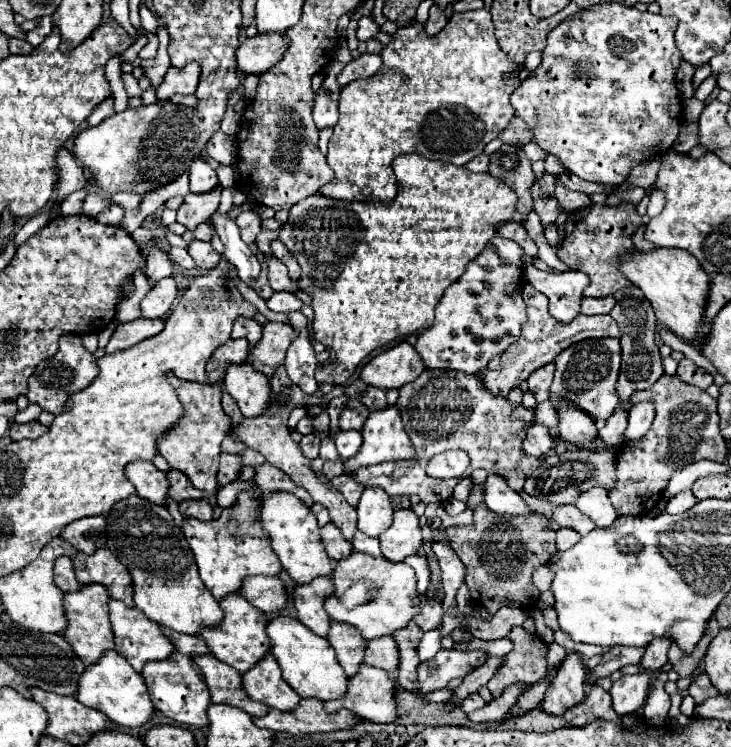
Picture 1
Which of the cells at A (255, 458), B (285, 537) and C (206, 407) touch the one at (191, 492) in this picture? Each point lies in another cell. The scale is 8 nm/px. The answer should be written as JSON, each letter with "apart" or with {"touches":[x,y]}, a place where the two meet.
{"A":"apart","B":"apart","C":{"touches":[190,481]}}

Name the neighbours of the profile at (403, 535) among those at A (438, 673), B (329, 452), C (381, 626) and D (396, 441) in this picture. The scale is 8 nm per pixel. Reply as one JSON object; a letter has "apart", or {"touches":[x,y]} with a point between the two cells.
{"A":"apart","B":"apart","C":{"touches":[391,561]},"D":"apart"}

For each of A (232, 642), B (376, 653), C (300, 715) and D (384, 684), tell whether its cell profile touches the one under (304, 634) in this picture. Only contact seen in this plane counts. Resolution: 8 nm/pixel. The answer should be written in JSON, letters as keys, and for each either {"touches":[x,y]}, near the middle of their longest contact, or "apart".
{"A":{"touches":[268,636]},"B":"apart","C":{"touches":[312,698]},"D":{"touches":[342,696]}}

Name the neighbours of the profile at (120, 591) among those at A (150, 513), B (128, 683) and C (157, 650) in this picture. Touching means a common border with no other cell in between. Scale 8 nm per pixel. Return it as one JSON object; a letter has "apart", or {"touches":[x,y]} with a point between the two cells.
{"A":{"touches":[127,570]},"B":"apart","C":{"touches":[123,602]}}

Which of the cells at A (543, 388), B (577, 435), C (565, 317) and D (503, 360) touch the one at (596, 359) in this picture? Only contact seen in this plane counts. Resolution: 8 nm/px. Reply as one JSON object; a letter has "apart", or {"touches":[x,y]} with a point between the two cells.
{"A":{"touches":[552,380]},"B":{"touches":[580,410]},"C":"apart","D":{"touches":[583,341]}}

